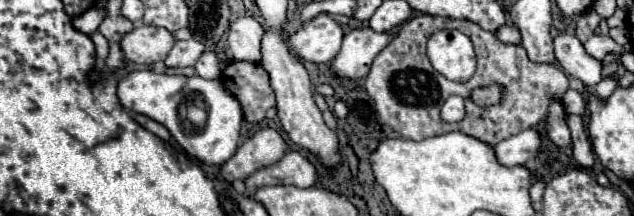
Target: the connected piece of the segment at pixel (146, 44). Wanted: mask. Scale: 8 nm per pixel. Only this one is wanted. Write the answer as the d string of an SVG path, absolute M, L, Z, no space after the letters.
M139 26L121 40L123 56L135 64L153 64L165 60L173 44L175 44L173 34L167 32L165 28L155 26Z

